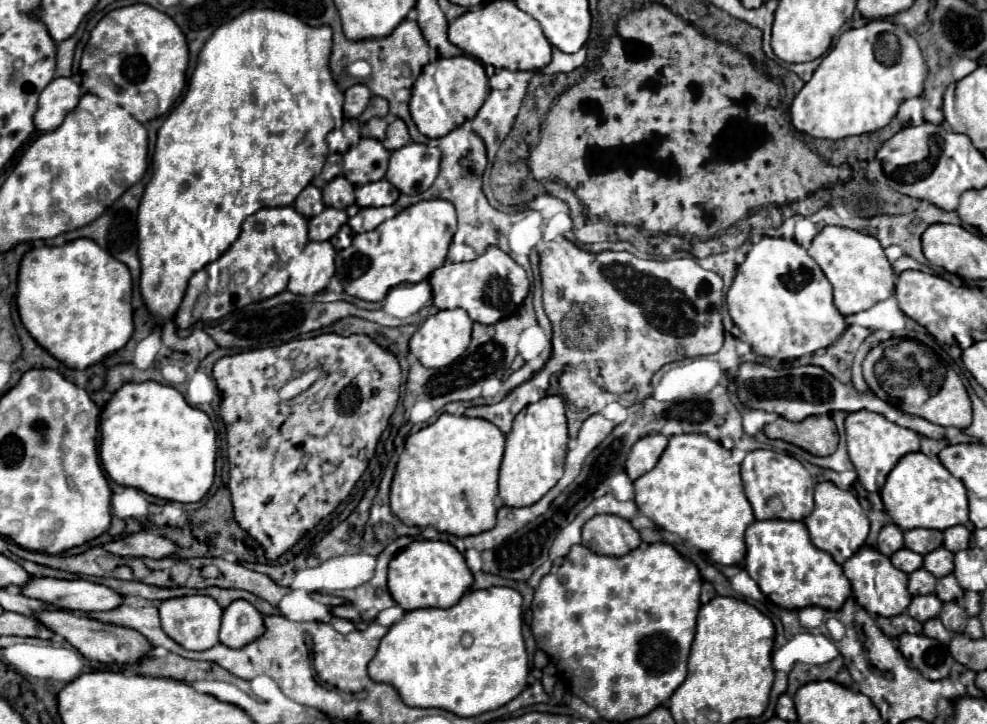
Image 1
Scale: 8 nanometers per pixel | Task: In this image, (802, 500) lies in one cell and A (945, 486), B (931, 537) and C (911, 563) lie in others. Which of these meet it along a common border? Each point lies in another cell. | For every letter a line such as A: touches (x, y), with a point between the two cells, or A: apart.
A: apart
B: apart
C: apart

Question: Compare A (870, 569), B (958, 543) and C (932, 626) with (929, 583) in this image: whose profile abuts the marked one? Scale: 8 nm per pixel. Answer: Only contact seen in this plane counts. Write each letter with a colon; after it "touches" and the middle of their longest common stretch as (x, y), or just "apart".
A: touches (907, 587)
B: apart
C: apart

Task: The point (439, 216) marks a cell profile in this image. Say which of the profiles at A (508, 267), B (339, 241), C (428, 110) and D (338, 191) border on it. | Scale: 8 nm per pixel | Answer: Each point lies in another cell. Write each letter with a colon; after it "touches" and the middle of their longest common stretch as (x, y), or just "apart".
A: touches (435, 269)
B: touches (349, 245)
C: apart
D: apart

